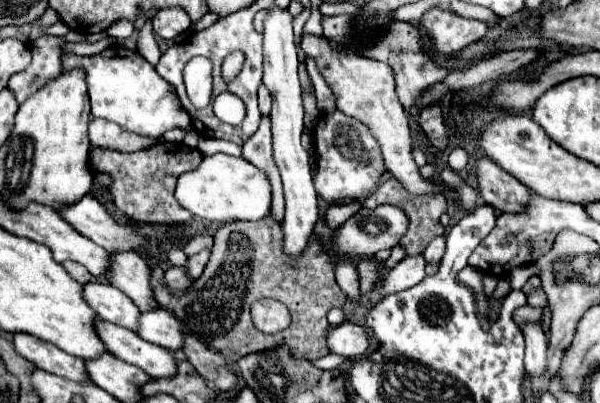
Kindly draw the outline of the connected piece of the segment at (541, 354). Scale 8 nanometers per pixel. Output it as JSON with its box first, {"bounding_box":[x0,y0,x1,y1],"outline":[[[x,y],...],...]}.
{"bounding_box":[523,324,547,374],"outline":[[[523,324],[525,370],[529,374],[547,374],[547,336],[539,324]]]}

